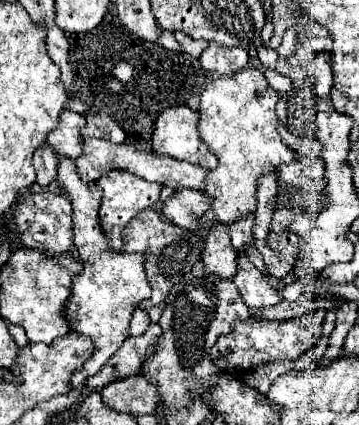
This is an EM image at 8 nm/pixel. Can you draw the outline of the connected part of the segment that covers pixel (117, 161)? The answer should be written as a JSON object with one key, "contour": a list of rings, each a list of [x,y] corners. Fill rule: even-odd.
{"contour":[[[84,138],[82,148],[84,148],[84,154],[78,160],[74,160],[74,164],[76,164],[76,172],[80,174],[80,178],[84,182],[96,182],[102,176],[110,174],[112,170],[126,170],[126,172],[132,172],[132,174],[148,180],[148,182],[158,182],[162,186],[170,186],[172,190],[178,190],[182,186],[202,190],[204,178],[206,178],[206,172],[208,172],[208,170],[202,170],[202,166],[190,166],[188,162],[162,158],[154,152],[146,154],[146,152],[136,150],[134,146],[112,144],[108,140],[100,140],[100,138]]]}

